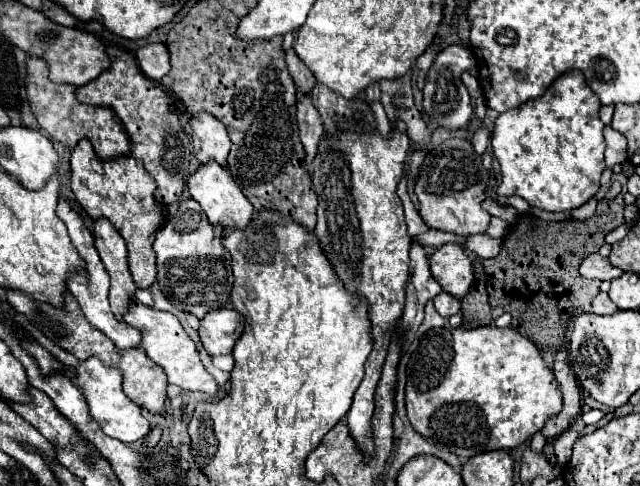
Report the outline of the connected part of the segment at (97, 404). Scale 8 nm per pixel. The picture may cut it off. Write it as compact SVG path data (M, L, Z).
M88 358L88 360L80 362L80 366L76 368L76 376L78 376L76 378L78 388L82 390L82 394L88 400L90 414L100 424L104 434L108 434L108 436L112 436L112 438L116 438L124 444L132 444L132 442L148 436L150 422L142 416L140 406L124 394L124 390L122 390L122 372L116 366L106 366L98 358Z

